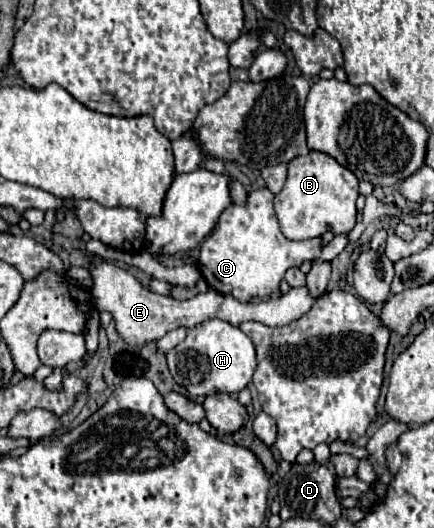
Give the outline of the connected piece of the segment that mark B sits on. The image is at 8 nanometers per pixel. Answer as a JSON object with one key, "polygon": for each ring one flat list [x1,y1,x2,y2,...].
{"polygon":[[309,152,307,156,293,158,287,170,287,182,283,190,275,196,275,214,281,226,281,232,289,240,309,240,323,236,327,232,327,226,333,230,333,234,349,234,355,226,355,200,359,196,359,180,351,170,345,170,333,156,323,152]]}

